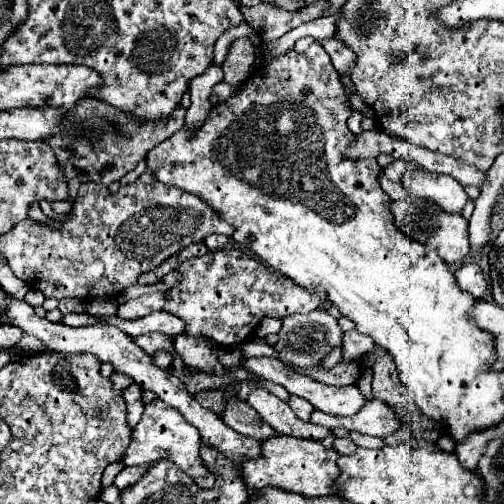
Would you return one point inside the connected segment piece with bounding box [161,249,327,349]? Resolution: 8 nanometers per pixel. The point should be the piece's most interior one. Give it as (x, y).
(222, 296)

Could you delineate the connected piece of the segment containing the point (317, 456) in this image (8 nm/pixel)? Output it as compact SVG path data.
M279 435L279 437L263 441L261 451L263 451L263 457L247 459L243 463L243 471L247 475L247 487L251 489L277 487L277 489L299 493L305 497L335 497L337 495L333 485L339 477L337 459L341 457L341 453L337 453L333 447L325 447L321 441Z

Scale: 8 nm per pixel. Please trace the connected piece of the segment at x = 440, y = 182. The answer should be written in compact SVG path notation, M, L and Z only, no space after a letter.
M413 169L409 171L409 175L403 175L401 183L407 191L435 201L447 213L461 213L461 209L469 201L463 187L449 175L435 175L423 169Z

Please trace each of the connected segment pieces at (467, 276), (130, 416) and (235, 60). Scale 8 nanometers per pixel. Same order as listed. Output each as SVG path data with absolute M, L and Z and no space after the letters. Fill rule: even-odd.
M471 263L471 265L463 265L461 269L457 269L455 271L455 281L459 283L459 289L461 291L467 291L467 293L471 293L473 297L477 297L477 299L481 299L483 297L483 293L485 293L485 279L483 279L483 275L481 275L481 269L479 269L479 265L475 265L475 263Z
M133 383L131 387L127 387L123 393L125 397L125 405L127 405L127 423L131 429L135 429L135 425L139 423L141 415L143 415L143 403L141 403L141 387L137 383Z
M247 37L235 39L229 45L229 53L223 61L225 71L225 83L239 85L253 73L253 61L255 61L255 47Z

